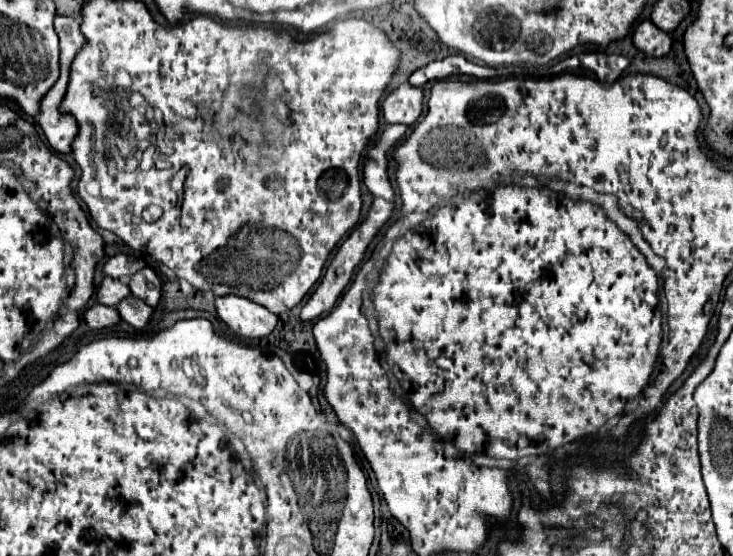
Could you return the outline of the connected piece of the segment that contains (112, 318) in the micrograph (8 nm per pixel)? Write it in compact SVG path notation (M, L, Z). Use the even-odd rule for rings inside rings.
M96 304L92 308L88 308L84 312L84 320L88 322L90 328L110 328L110 326L116 326L120 324L120 314L116 308L110 308L110 306L102 306L102 304Z

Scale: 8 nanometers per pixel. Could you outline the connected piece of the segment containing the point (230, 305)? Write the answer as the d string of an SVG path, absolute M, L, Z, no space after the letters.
M218 296L214 304L218 318L228 326L228 330L242 338L264 338L278 322L276 314L242 296Z

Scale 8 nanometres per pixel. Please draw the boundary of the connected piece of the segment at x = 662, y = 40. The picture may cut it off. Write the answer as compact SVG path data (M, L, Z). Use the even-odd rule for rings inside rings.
M642 20L636 24L632 32L632 42L638 50L650 56L664 56L672 46L672 38L668 38L668 32L660 30L650 20Z

